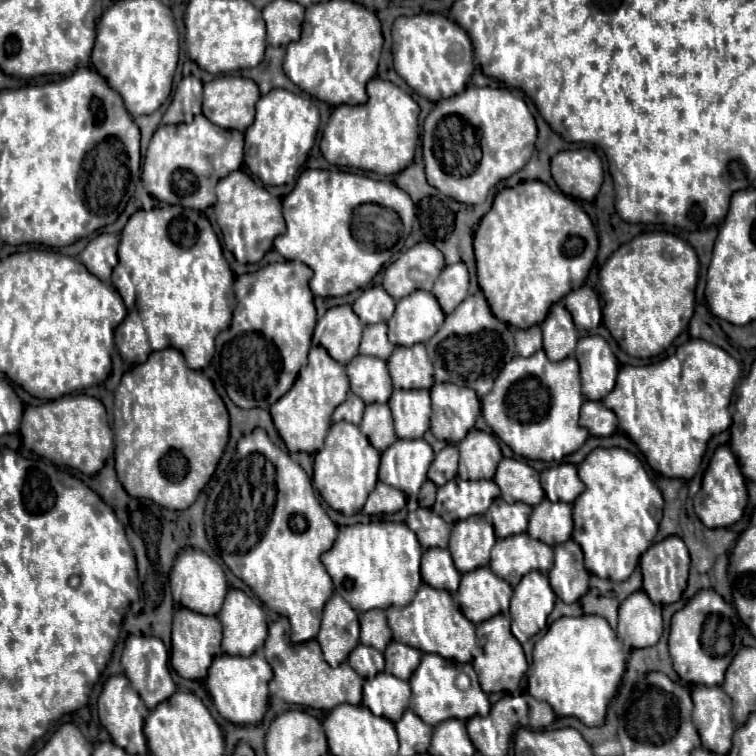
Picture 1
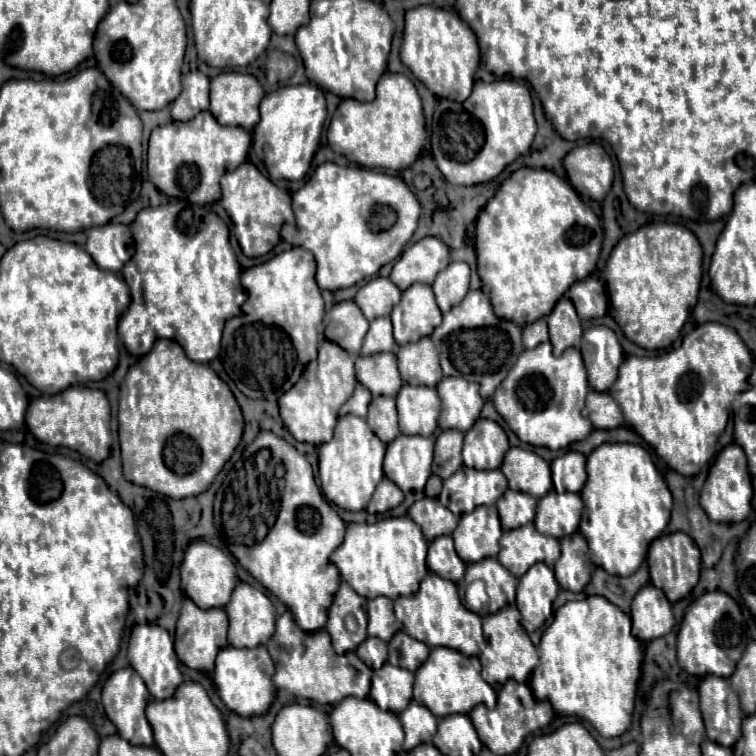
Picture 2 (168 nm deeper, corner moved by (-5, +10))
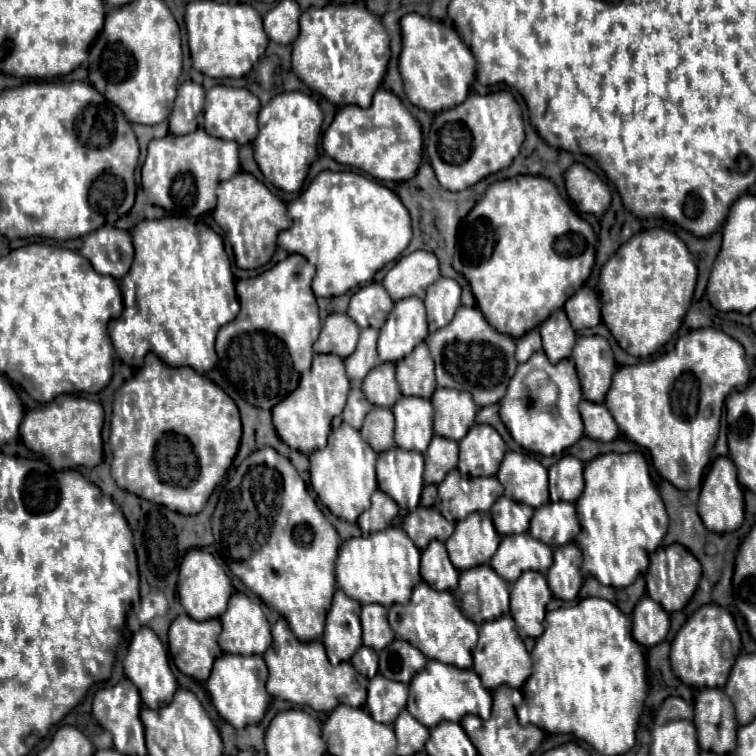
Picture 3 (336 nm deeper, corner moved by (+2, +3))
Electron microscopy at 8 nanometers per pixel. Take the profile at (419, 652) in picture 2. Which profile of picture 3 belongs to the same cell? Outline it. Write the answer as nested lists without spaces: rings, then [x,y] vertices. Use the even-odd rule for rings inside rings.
[[[396,639],[380,651],[380,673],[392,681],[410,683],[414,673],[426,665],[426,657],[408,641]]]

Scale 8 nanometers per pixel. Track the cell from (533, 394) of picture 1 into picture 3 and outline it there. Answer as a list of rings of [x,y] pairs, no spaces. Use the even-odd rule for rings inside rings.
[[[538,351],[528,361],[520,363],[518,371],[510,379],[506,395],[500,399],[500,419],[514,441],[526,451],[540,455],[560,455],[584,435],[584,425],[578,413],[580,399],[582,391],[572,359],[552,365],[546,353]]]

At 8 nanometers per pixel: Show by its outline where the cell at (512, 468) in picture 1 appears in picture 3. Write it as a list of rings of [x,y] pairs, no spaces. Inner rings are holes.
[[[508,451],[496,477],[504,485],[504,495],[514,501],[524,501],[532,507],[550,501],[548,471],[530,455]]]

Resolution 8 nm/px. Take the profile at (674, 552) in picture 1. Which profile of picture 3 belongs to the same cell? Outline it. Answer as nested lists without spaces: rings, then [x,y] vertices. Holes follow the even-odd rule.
[[[678,543],[668,545],[668,547],[660,547],[650,557],[648,577],[652,577],[652,579],[646,579],[646,591],[648,591],[648,595],[654,601],[660,601],[660,605],[664,607],[664,611],[674,613],[674,611],[680,611],[690,601],[692,593],[698,587],[700,573],[702,573],[702,569],[700,569],[698,559],[686,547],[682,547]]]

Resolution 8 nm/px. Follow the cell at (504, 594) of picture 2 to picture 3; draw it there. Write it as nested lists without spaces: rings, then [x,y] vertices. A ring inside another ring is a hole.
[[[478,565],[476,569],[462,571],[459,576],[458,591],[460,595],[468,591],[478,593],[480,597],[478,617],[482,621],[492,621],[509,612],[508,583],[490,565]]]

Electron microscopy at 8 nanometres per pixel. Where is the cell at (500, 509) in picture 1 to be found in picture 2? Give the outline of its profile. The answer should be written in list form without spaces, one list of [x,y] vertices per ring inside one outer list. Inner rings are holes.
[[[507,490],[497,502],[497,510],[499,510],[499,518],[503,522],[503,528],[513,530],[515,526],[533,522],[535,510],[537,510],[537,500],[527,492]]]

